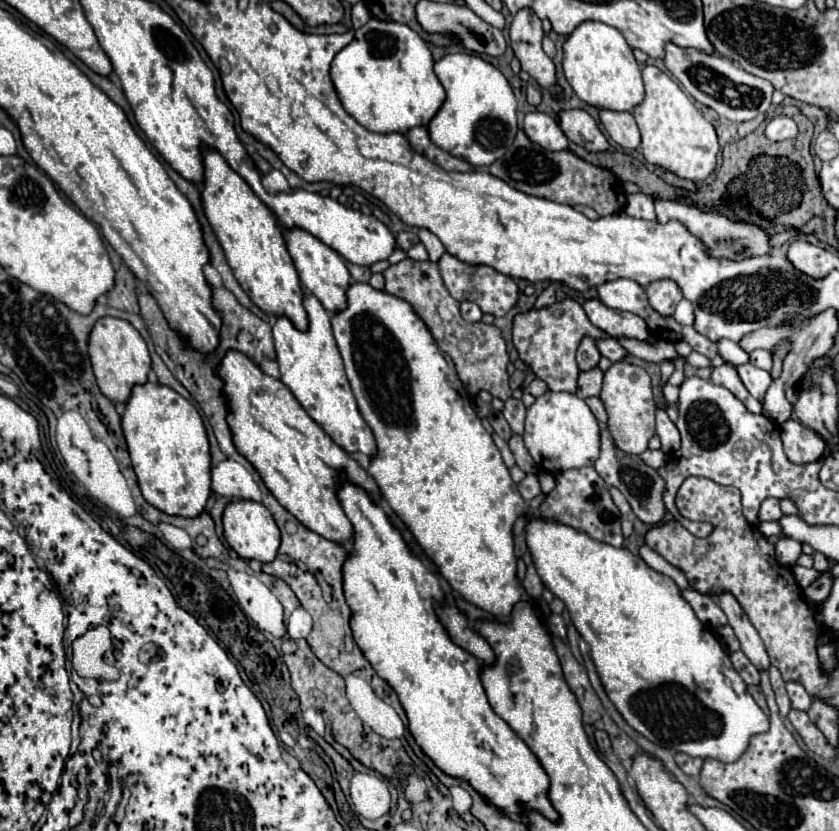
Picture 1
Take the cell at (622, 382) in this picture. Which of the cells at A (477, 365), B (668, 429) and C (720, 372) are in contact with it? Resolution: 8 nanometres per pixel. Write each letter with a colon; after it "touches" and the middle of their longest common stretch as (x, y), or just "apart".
A: apart
B: touches (654, 421)
C: apart

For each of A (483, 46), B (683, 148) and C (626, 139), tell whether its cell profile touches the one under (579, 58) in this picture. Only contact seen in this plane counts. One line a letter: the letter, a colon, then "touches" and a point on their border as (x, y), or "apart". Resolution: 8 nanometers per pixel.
A: apart
B: touches (643, 89)
C: touches (614, 110)

